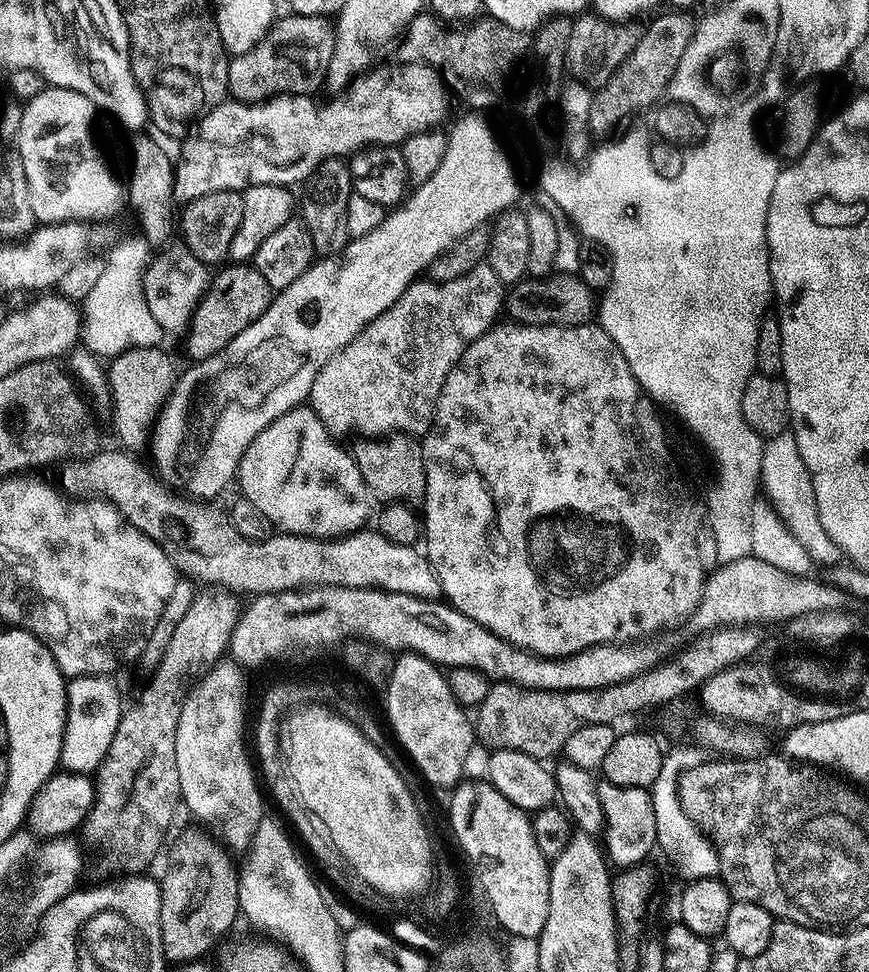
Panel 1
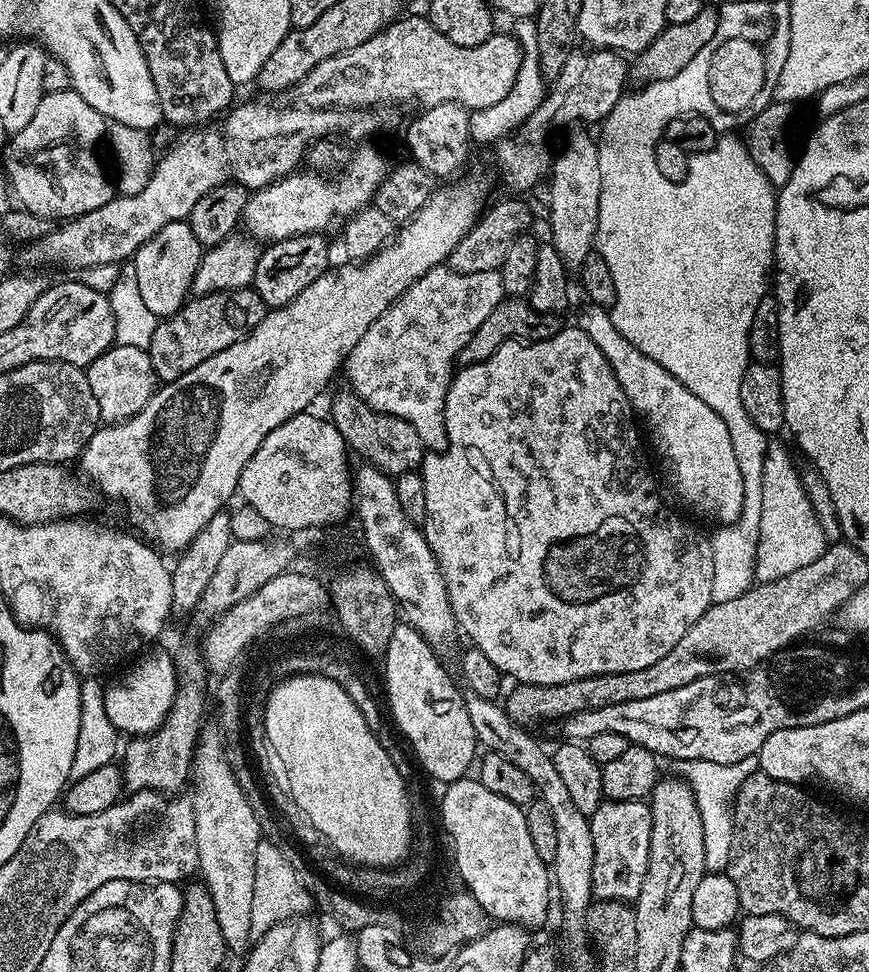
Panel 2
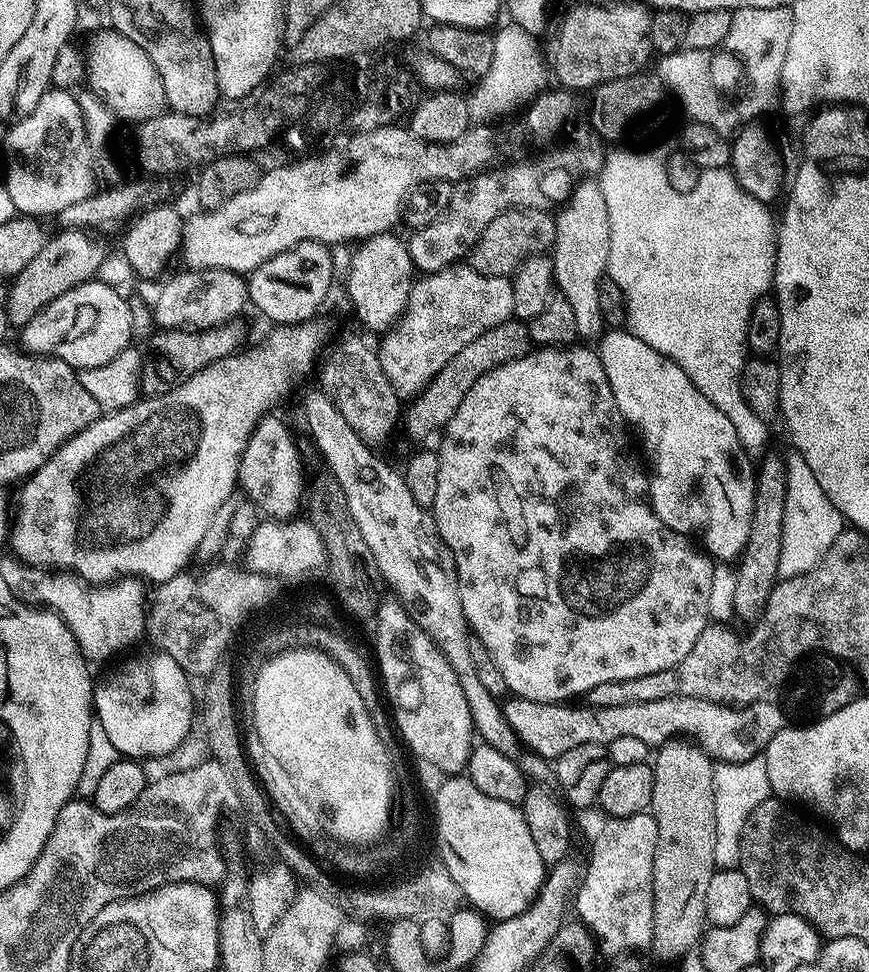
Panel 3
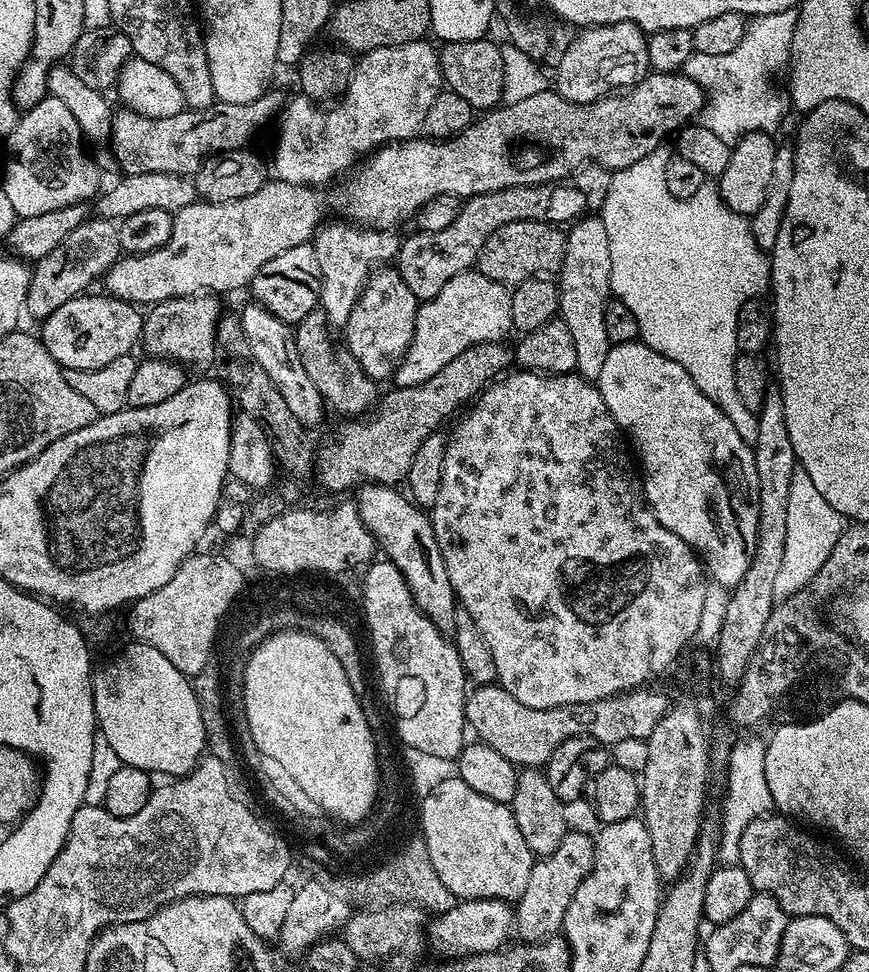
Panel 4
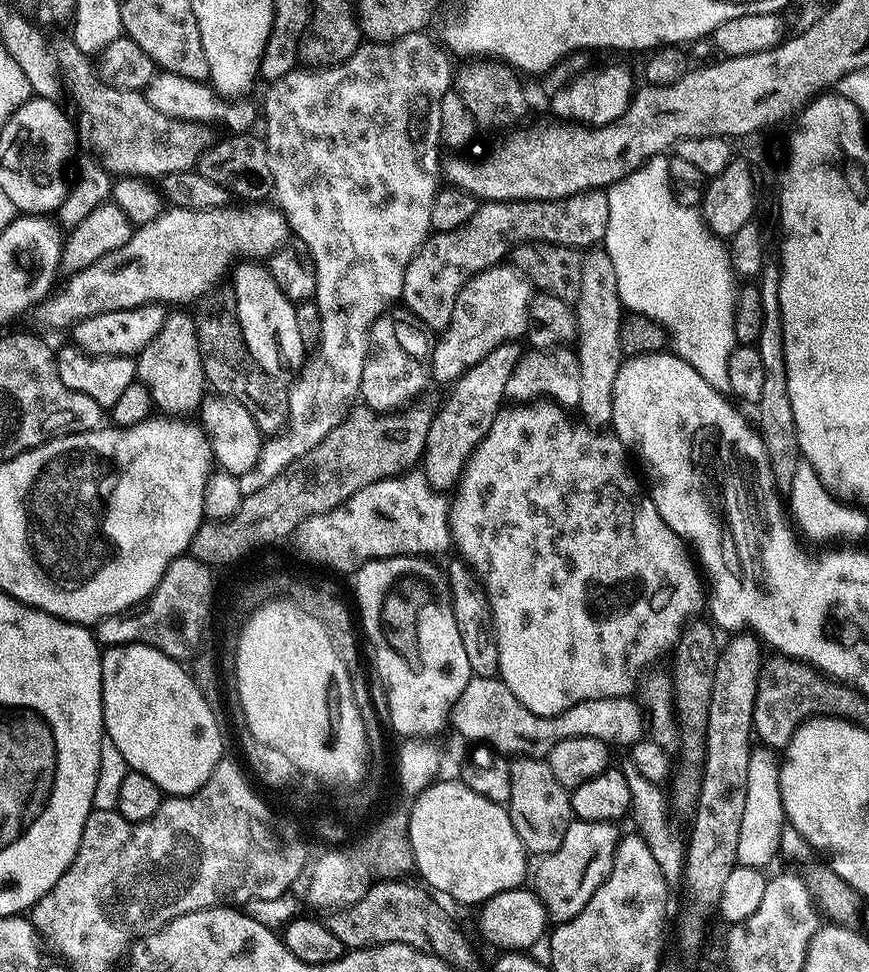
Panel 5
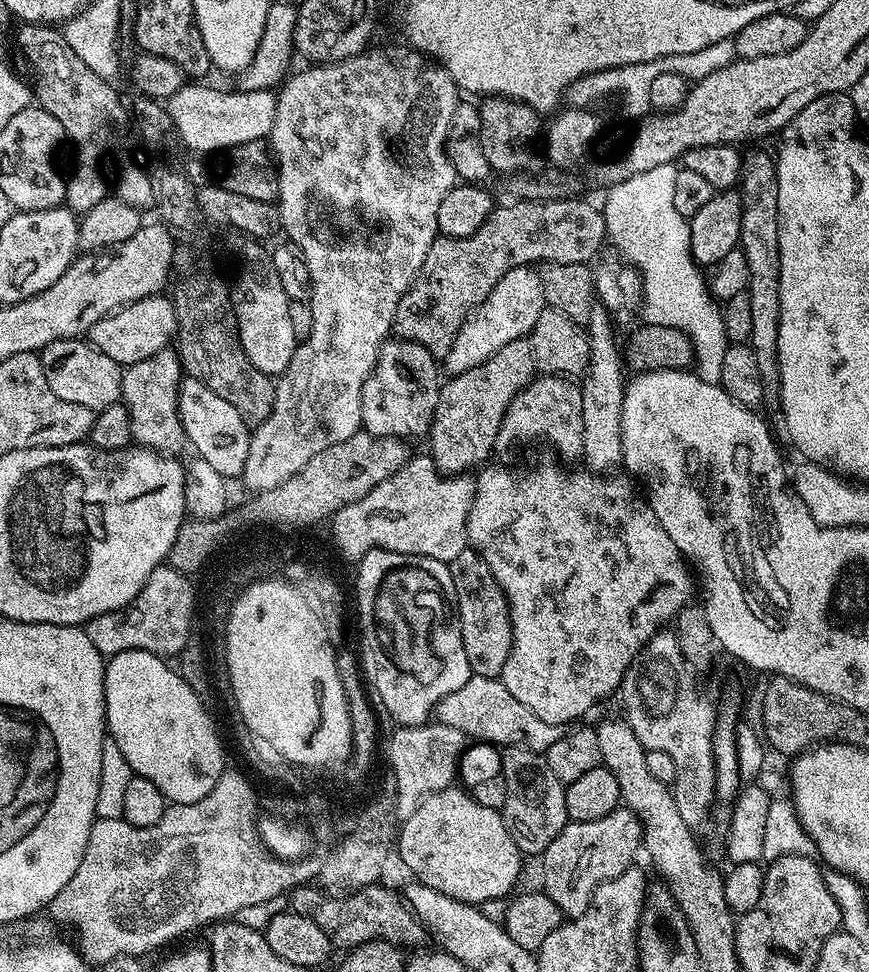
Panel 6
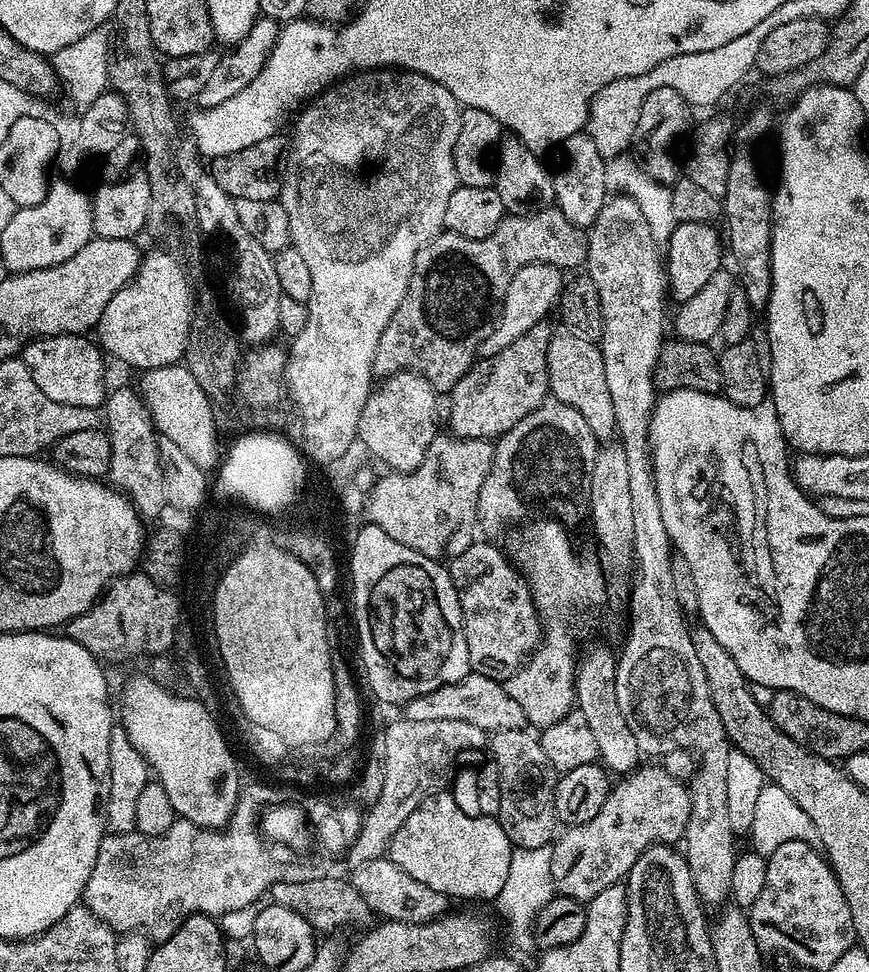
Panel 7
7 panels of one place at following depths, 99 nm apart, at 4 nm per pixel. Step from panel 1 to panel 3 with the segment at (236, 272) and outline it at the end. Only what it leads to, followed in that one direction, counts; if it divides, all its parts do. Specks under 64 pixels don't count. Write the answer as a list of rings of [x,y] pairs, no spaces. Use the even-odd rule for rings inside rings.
[[[235,318],[212,328],[203,330],[181,330],[170,328],[156,330],[151,333],[152,352],[157,360],[145,359],[140,375],[140,390],[145,397],[161,396],[170,390],[174,390],[186,378],[190,378],[198,370],[210,366],[227,356],[235,356],[241,351],[244,339],[248,336],[248,328],[242,322],[243,319]],[[156,332],[156,333],[155,333]],[[241,343],[241,344],[240,344]]]

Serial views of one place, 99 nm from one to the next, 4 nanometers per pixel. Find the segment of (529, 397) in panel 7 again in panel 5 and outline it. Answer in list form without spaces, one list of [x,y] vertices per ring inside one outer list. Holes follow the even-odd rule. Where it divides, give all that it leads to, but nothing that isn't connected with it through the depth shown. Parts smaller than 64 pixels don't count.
[[[509,342],[490,350],[482,362],[470,366],[447,389],[448,397],[435,409],[430,430],[426,434],[426,446],[422,457],[422,471],[426,482],[435,492],[444,494],[455,489],[466,461],[481,439],[491,428],[496,415],[502,410],[506,397],[506,381],[510,379],[510,370],[522,355],[521,345]]]

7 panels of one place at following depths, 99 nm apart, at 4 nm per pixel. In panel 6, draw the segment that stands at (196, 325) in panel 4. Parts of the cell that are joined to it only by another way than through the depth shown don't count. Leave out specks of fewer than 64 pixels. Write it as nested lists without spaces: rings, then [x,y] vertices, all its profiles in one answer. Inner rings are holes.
[[[163,348],[158,354],[142,362],[127,365],[123,369],[121,403],[127,406],[129,428],[133,441],[161,455],[183,456],[193,451],[192,443],[184,433],[179,417],[179,385],[182,379],[182,365],[179,353],[172,348]]]

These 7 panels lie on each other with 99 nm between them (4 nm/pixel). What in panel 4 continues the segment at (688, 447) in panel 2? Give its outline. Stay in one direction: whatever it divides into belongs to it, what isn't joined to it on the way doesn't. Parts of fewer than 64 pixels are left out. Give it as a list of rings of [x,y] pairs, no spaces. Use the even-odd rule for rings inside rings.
[[[643,342],[611,345],[606,354],[606,363],[602,366],[602,374],[598,378],[598,387],[614,422],[620,427],[621,433],[627,434],[630,440],[630,435],[632,435],[631,443],[634,448],[634,443],[636,443],[636,448],[640,451],[640,460],[644,463],[644,472],[642,468],[644,494],[648,507],[654,510],[658,522],[662,522],[662,526],[666,526],[666,530],[678,534],[678,538],[682,538],[682,542],[686,542],[692,547],[692,551],[702,561],[707,575],[719,587],[729,590],[735,588],[738,582],[742,582],[742,578],[750,566],[758,538],[758,470],[752,453],[753,445],[747,444],[742,438],[742,434],[738,434],[738,430],[734,430],[734,422],[730,422],[730,418],[726,418],[726,414],[722,414],[722,410],[718,410],[718,406],[714,406],[714,402],[710,402],[710,398],[706,398],[706,394],[702,394],[702,390],[698,390],[698,386],[694,386],[694,378],[690,378],[690,374],[686,374],[686,370],[682,370],[682,366],[678,362],[658,354]]]

